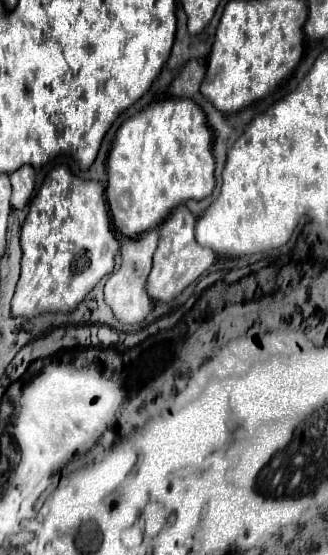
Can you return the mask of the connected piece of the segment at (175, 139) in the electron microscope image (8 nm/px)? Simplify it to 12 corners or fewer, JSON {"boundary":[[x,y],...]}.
{"boundary":[[189,98],[117,130],[113,226],[139,236],[215,188],[213,134]]}

